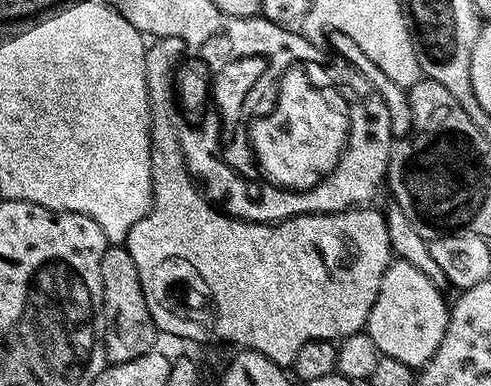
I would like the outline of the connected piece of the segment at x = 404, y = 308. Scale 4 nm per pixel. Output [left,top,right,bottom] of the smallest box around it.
[367,259,450,370]

